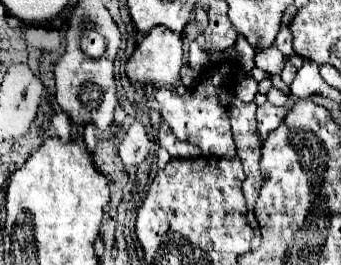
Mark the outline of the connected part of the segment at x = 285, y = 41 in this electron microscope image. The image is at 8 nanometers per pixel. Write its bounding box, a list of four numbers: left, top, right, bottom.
[275,26,293,58]

